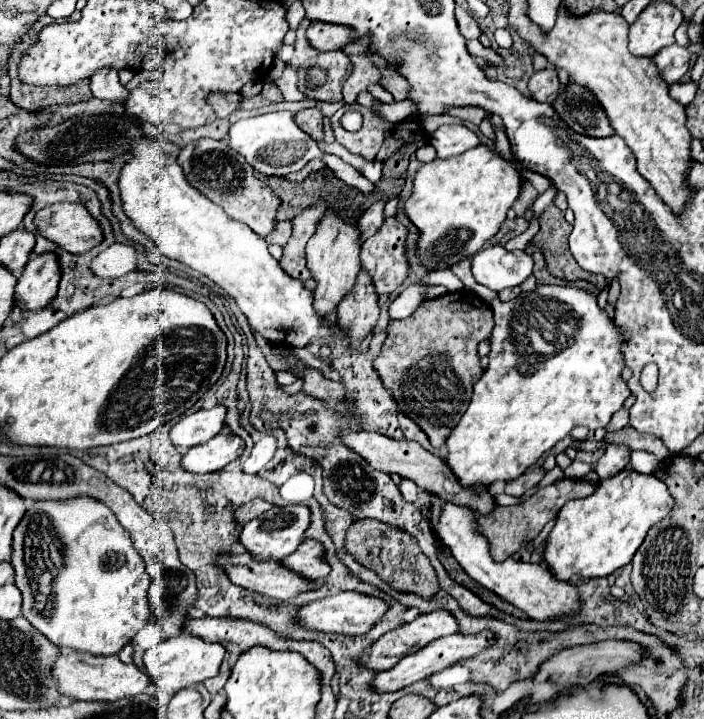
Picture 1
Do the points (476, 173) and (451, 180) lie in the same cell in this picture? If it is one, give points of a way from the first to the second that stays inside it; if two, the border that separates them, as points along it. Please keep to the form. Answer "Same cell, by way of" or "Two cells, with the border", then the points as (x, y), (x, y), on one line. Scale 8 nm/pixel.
Same cell, by way of (463, 180)

